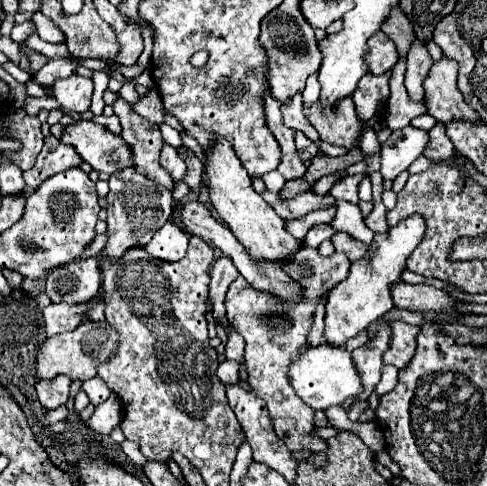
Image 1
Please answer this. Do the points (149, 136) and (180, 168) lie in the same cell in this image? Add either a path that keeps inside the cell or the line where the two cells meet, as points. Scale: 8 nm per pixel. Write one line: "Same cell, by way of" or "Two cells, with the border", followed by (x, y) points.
Two cells, with the border (165, 143), (162, 146), (162, 151), (159, 153), (159, 163), (164, 170), (170, 173), (175, 183)

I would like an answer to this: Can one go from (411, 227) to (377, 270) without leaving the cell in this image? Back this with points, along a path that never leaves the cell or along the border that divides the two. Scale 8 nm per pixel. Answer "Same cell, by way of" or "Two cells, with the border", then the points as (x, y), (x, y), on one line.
Same cell, by way of (394, 248)

